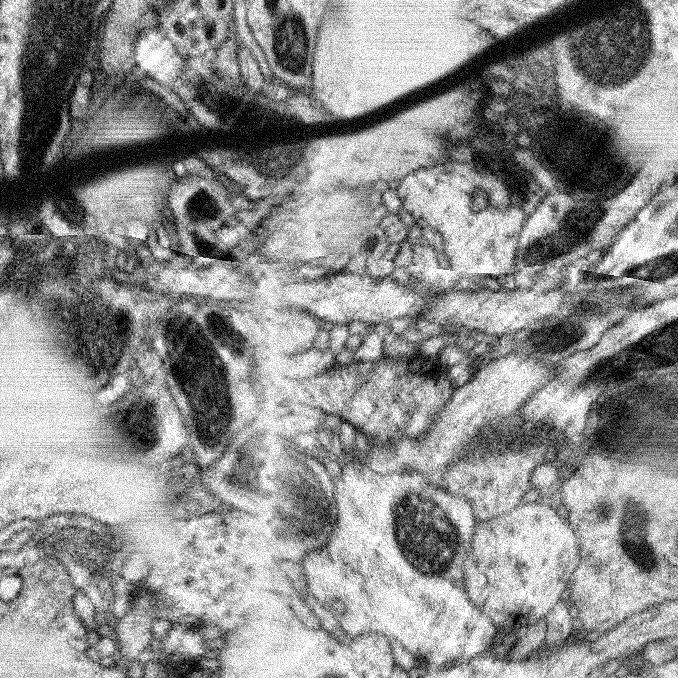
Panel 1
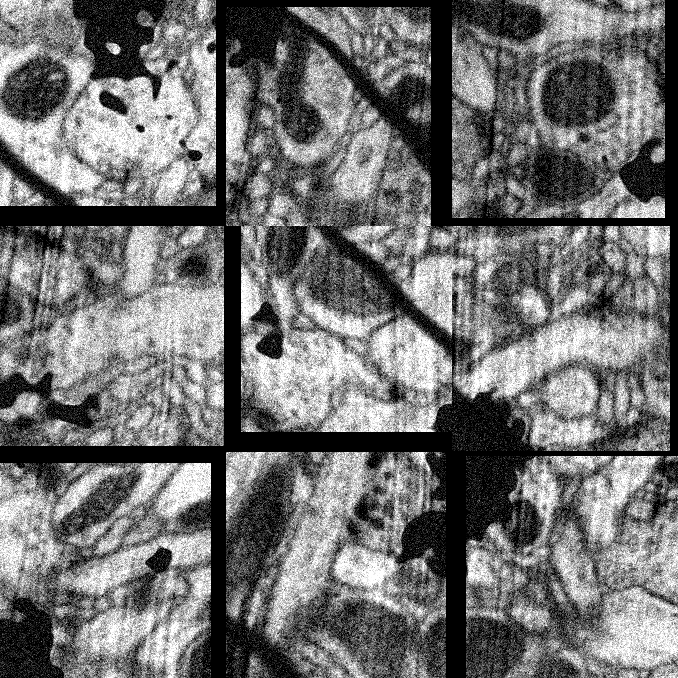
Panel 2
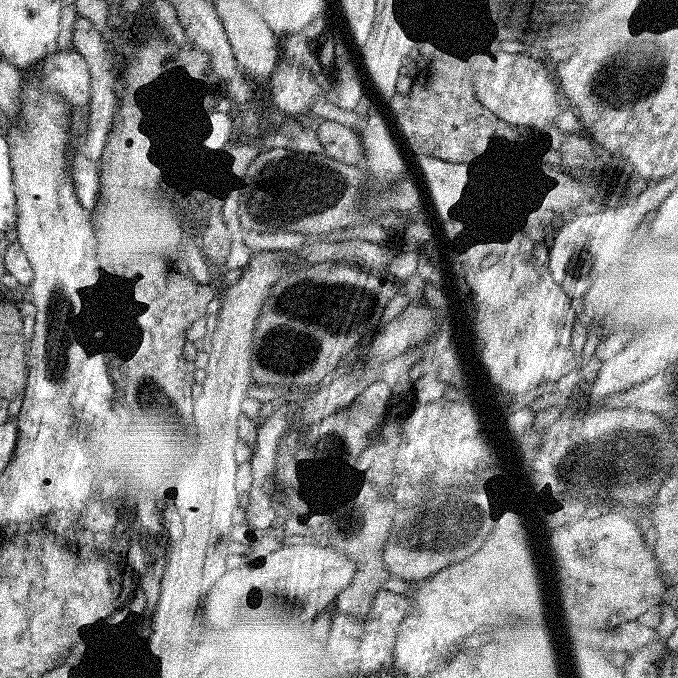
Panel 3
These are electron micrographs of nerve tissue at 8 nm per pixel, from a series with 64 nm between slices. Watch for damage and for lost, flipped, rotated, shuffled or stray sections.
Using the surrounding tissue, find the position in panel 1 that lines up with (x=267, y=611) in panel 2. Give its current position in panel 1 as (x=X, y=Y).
(x=91, y=97)

